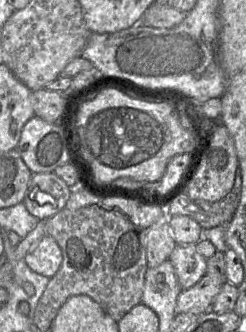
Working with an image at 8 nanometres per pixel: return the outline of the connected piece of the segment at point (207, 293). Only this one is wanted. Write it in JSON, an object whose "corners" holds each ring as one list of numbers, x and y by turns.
{"corners":[[206,274,198,283,183,290,177,300,176,314,204,314,211,309,214,299,219,294,225,278]]}

